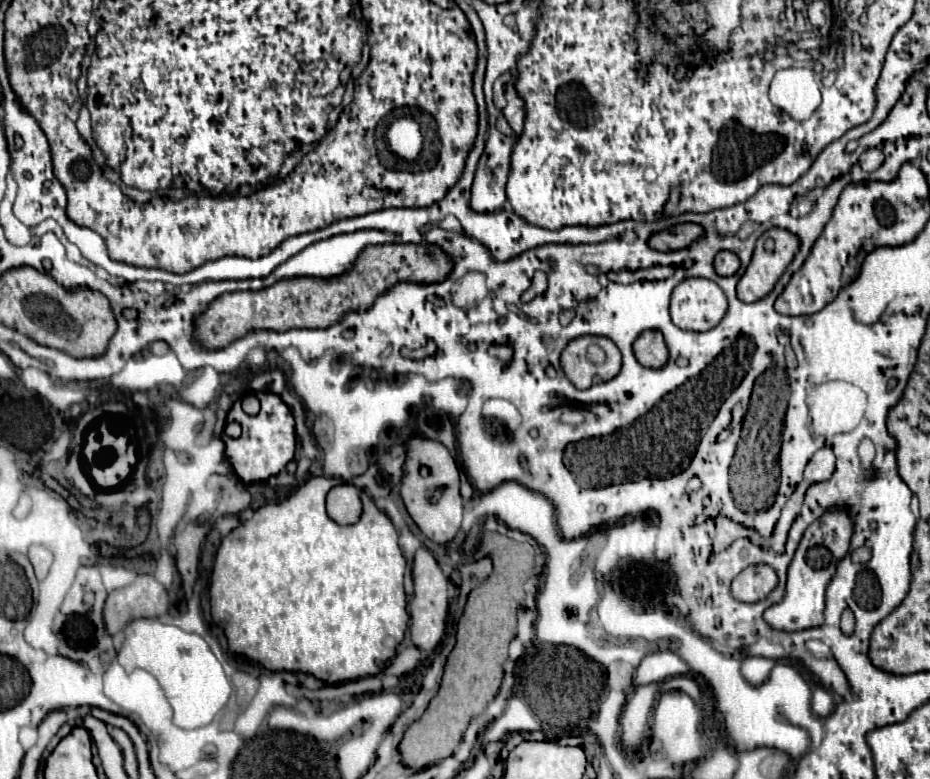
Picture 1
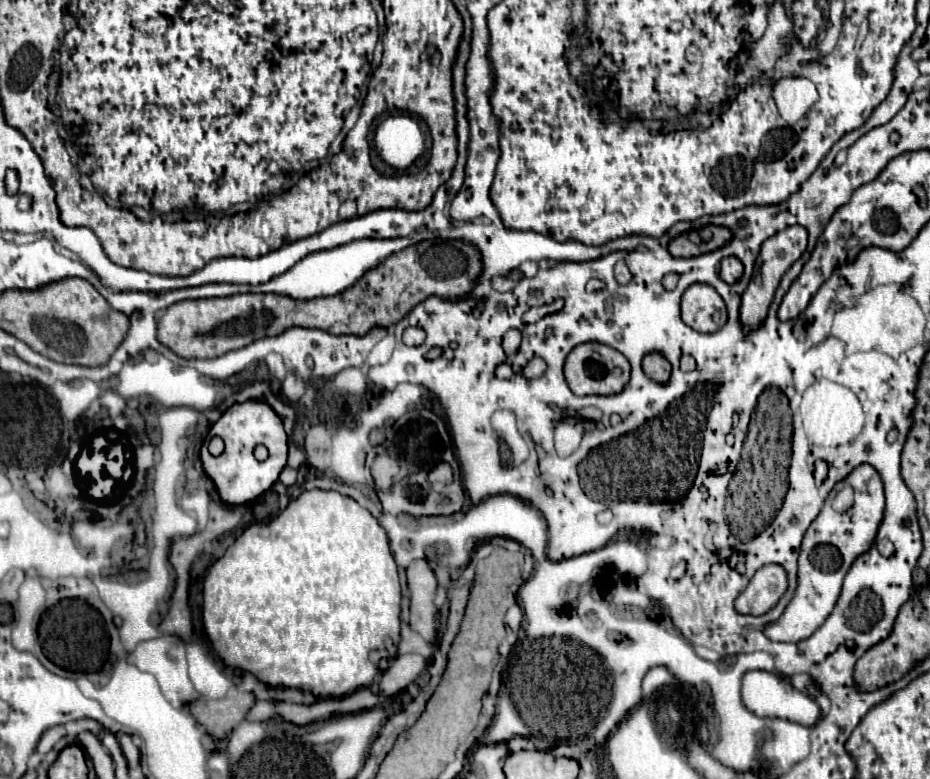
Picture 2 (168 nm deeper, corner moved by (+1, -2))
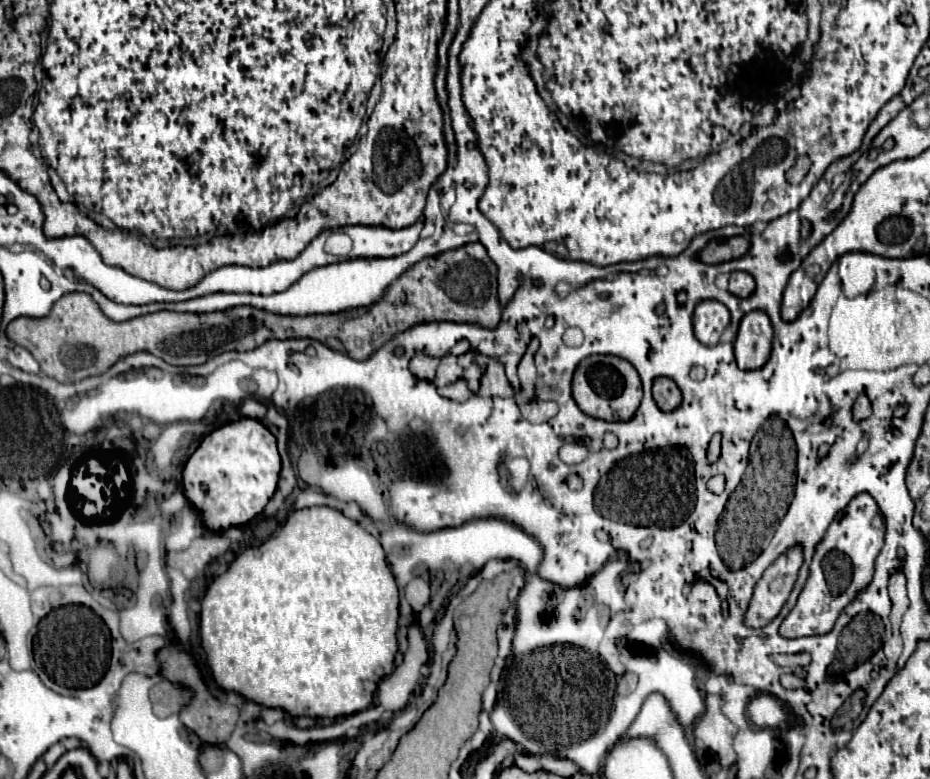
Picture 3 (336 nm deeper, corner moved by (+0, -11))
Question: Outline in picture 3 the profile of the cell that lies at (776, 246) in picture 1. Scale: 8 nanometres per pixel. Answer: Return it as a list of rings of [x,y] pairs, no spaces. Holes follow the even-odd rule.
[[[751,311],[741,319],[739,335],[735,341],[737,365],[745,371],[759,369],[771,355],[773,327],[765,311]]]

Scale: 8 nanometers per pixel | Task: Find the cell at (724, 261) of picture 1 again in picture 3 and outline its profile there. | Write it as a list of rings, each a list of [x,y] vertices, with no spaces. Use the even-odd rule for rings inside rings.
[[[735,271],[729,277],[729,293],[733,293],[735,297],[749,297],[755,291],[755,279],[745,273],[745,271]]]

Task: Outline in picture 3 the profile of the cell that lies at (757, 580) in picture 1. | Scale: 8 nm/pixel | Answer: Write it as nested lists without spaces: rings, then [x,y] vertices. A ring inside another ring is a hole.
[[[789,547],[783,555],[779,555],[763,573],[759,583],[755,585],[753,599],[749,603],[745,625],[749,627],[765,627],[777,613],[797,581],[799,567],[803,563],[801,547]]]

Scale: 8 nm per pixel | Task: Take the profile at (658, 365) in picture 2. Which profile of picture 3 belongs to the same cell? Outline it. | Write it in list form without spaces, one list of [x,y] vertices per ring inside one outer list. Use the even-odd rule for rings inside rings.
[[[665,377],[655,379],[655,383],[653,383],[653,399],[655,399],[657,407],[659,407],[661,411],[665,411],[665,413],[677,409],[677,407],[681,405],[681,401],[683,401],[681,391],[679,391],[679,387],[675,385],[675,381],[665,379]]]

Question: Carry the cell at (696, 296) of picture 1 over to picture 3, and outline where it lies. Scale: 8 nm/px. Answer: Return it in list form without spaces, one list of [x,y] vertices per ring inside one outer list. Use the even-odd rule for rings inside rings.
[[[701,301],[695,307],[695,337],[703,345],[717,345],[723,329],[729,325],[729,309],[719,301]]]

